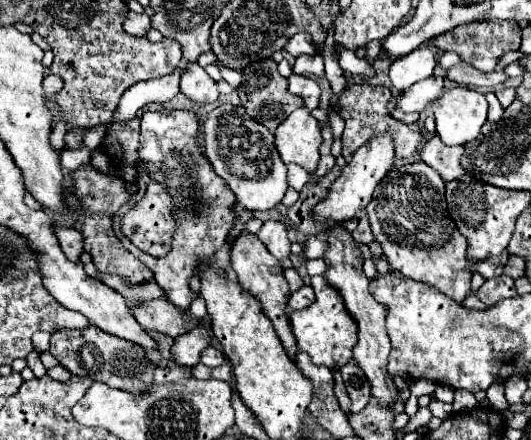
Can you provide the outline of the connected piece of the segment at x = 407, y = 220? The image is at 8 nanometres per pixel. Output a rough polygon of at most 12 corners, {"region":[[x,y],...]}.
{"region":[[425,163],[391,169],[367,217],[395,271],[457,303],[467,241]]}

